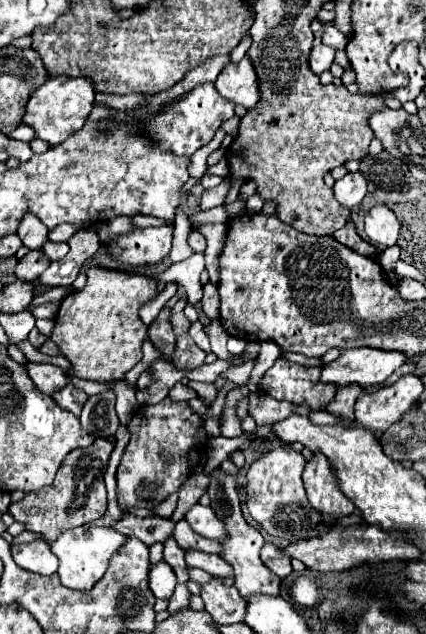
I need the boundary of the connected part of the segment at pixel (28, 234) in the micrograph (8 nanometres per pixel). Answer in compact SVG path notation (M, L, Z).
M26 213L20 221L18 237L22 239L24 247L40 249L48 241L48 227L34 213Z

